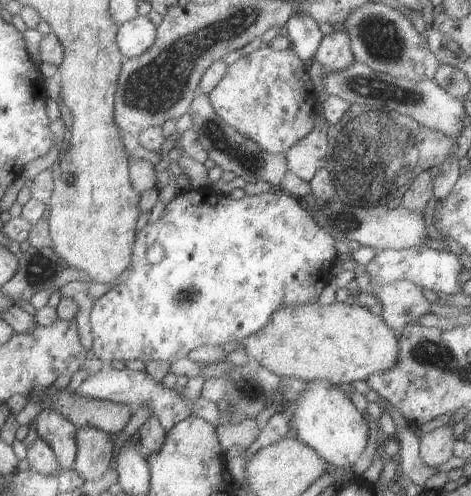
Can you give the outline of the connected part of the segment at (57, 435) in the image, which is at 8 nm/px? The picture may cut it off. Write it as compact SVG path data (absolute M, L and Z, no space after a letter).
M48 408L34 420L37 431L45 442L48 442L64 469L75 471L77 460L77 426L60 410Z

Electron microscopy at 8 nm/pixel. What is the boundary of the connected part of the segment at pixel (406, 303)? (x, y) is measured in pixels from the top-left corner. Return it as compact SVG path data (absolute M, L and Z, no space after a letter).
M366 273L356 276L355 280L360 292L372 292L380 298L383 305L382 319L396 332L430 313L431 303L426 300L422 289L411 281L398 280L376 287Z

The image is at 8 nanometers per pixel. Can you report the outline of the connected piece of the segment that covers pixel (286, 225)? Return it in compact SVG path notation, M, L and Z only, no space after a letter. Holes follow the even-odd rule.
M210 188L191 189L189 192L179 192L178 196L166 204L162 216L154 219L154 224L146 224L138 232L137 244L134 244L133 268L128 279L118 286L113 285L109 292L101 298L95 300L91 311L89 322L93 333L93 349L96 359L101 359L105 365L109 365L114 360L116 362L128 362L128 360L141 360L143 363L151 361L163 361L174 363L182 358L188 357L193 349L205 345L224 345L227 343L237 343L240 345L244 340L255 333L258 333L268 320L281 307L289 305L306 305L318 303L319 296L328 284L330 271L337 264L336 242L326 233L312 218L308 208L303 201L281 191L278 188L271 188L269 192L247 196L241 200L232 200L228 195L216 193ZM157 244L164 250L165 256L158 264L151 264L146 259L146 254L150 246Z

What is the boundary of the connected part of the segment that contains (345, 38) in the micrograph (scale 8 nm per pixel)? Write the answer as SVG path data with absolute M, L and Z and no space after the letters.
M336 31L323 36L320 47L313 58L327 72L340 72L357 62L351 50L349 34Z

